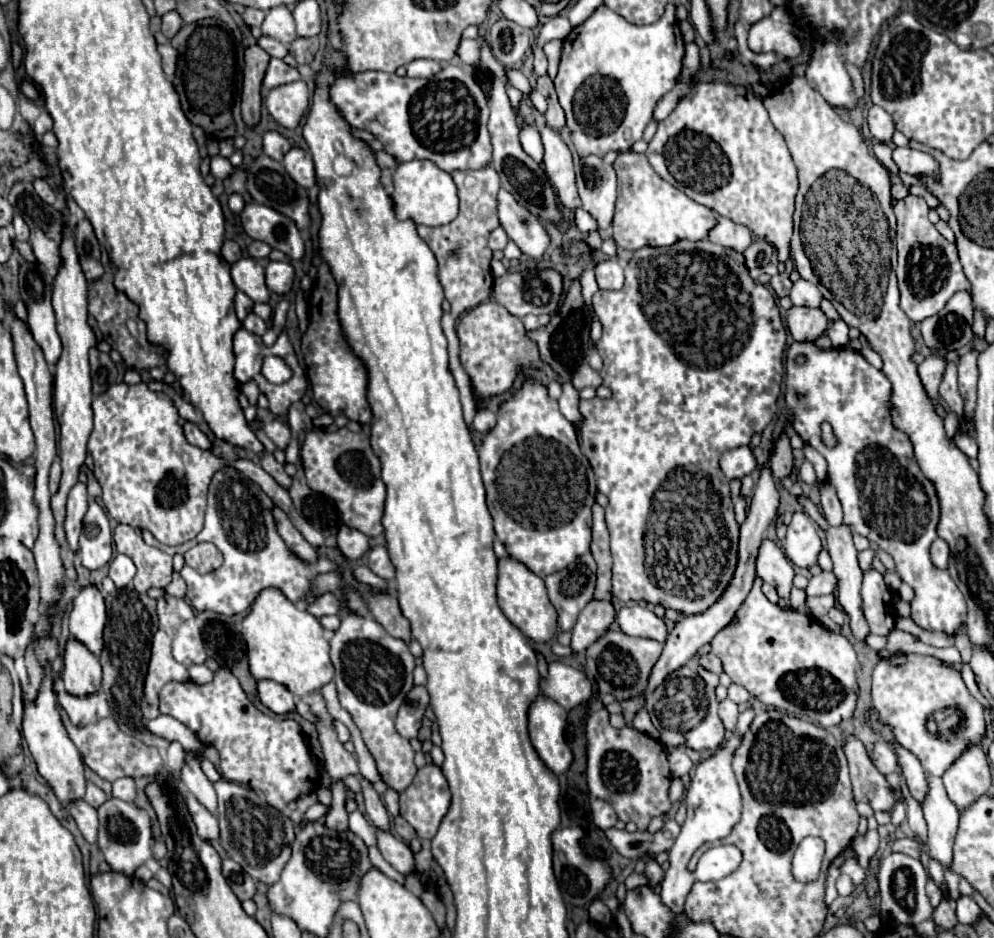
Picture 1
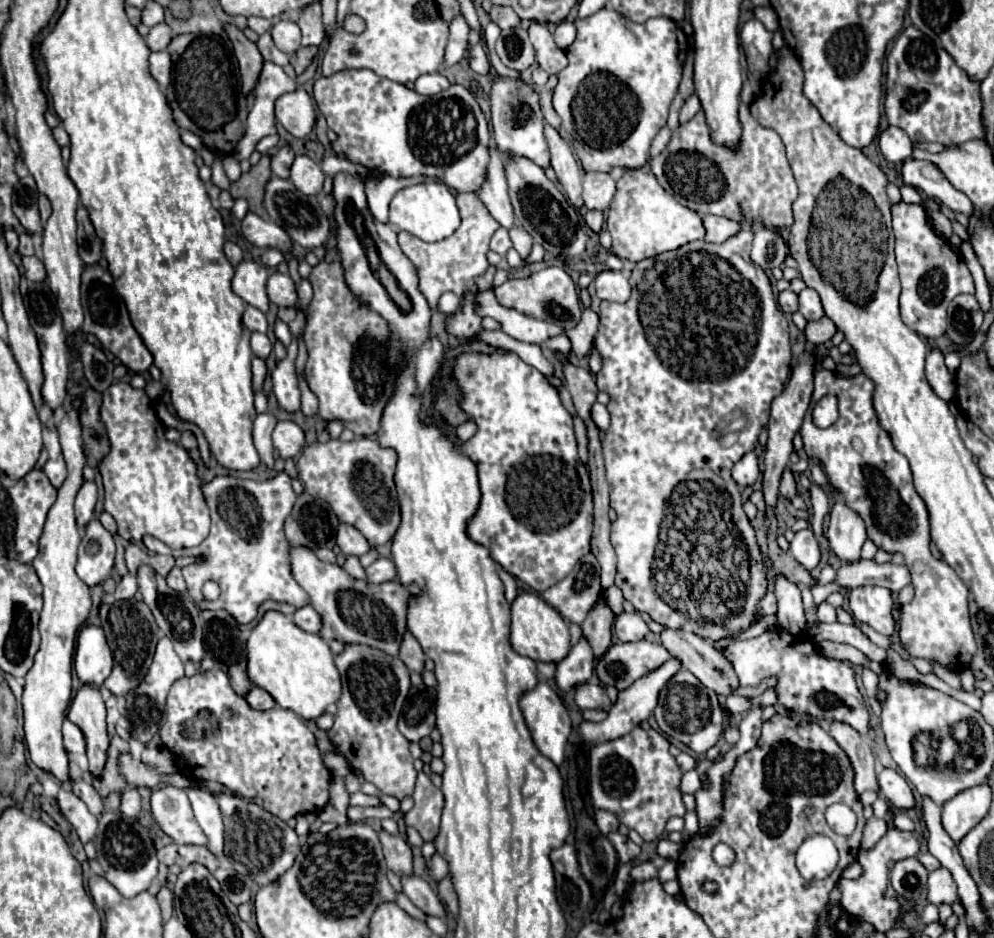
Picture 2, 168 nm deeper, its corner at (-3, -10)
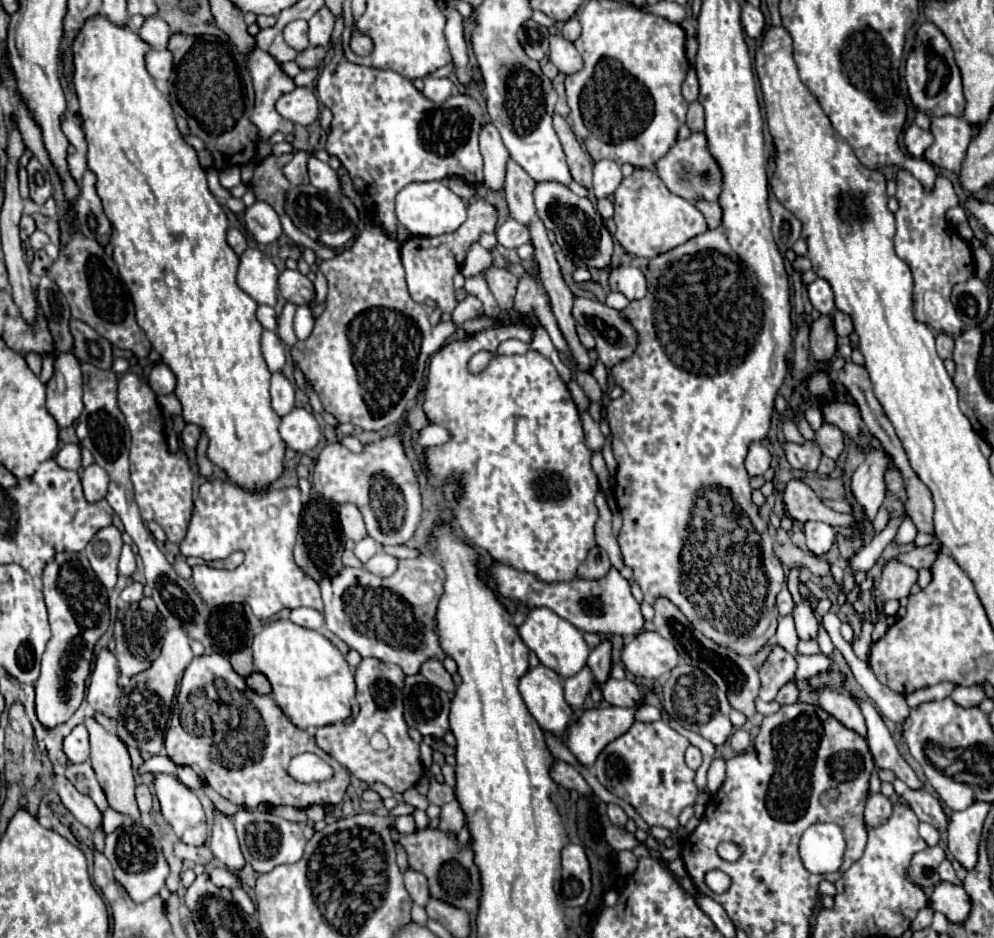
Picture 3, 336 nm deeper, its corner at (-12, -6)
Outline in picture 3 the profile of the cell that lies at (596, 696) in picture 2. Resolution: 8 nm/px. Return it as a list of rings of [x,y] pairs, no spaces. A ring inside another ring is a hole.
[[[608,678],[608,682],[604,682],[600,690],[604,700],[612,706],[636,706],[640,702],[640,690],[628,678],[626,680]]]

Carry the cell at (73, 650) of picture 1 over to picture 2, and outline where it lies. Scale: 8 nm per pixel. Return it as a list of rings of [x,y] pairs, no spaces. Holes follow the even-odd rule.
[[[81,686],[81,690],[71,702],[67,718],[75,726],[79,726],[81,732],[85,734],[89,772],[101,778],[109,748],[109,736],[105,726],[105,704],[101,692],[93,686]]]

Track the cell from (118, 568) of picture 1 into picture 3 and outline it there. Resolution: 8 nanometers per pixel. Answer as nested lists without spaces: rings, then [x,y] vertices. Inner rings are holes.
[[[130,582],[130,584],[122,590],[120,596],[122,596],[122,600],[128,602],[128,604],[130,604],[130,602],[140,602],[140,600],[142,600],[142,588],[144,588],[144,586],[142,586],[140,582]]]

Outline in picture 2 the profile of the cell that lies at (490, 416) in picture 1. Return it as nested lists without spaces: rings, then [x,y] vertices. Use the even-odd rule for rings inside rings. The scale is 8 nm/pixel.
[[[463,422],[463,424],[459,424],[459,426],[455,428],[455,436],[457,436],[461,442],[469,440],[475,432],[477,432],[477,426],[475,426],[473,422]]]

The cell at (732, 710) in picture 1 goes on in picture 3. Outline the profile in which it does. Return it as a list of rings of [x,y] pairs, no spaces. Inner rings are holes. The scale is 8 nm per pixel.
[[[738,728],[738,730],[730,736],[730,744],[732,744],[732,750],[734,750],[736,754],[744,752],[744,750],[750,746],[750,736],[748,736],[748,732],[742,730],[742,728]]]

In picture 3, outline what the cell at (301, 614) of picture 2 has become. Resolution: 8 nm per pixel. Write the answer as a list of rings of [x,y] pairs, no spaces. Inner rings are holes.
[[[296,608],[290,612],[290,620],[298,626],[310,628],[310,630],[320,630],[324,626],[324,618],[318,610],[314,608]]]

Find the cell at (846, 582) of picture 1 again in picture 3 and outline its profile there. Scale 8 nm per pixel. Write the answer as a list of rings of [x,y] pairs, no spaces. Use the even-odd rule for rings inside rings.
[[[870,450],[866,460],[856,468],[852,476],[852,494],[856,502],[864,510],[864,518],[874,522],[878,508],[884,502],[886,486],[884,486],[884,470],[886,470],[886,452]]]

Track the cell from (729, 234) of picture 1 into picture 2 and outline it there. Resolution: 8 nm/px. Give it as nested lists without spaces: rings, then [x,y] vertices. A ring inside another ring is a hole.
[[[705,214],[703,216],[703,226],[705,226],[705,242],[725,242],[729,236],[739,232],[739,222],[733,222],[723,216],[715,214]]]

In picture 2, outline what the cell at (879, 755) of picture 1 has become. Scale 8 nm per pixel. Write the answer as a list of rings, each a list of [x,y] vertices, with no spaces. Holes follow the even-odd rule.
[[[883,768],[877,774],[877,782],[879,782],[883,796],[891,802],[891,806],[895,806],[899,810],[915,808],[917,802],[915,802],[915,796],[911,792],[911,786],[907,784],[907,780],[901,774],[897,774],[895,770]]]

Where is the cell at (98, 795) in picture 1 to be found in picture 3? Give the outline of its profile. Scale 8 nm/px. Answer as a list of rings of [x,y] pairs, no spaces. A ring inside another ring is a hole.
[[[82,762],[82,764],[70,764],[66,768],[66,778],[86,796],[90,796],[94,800],[94,804],[98,806],[98,810],[106,810],[108,808],[108,802],[106,802],[106,796],[104,796],[104,790],[100,788],[98,780],[96,780],[96,774],[90,766],[90,762]]]

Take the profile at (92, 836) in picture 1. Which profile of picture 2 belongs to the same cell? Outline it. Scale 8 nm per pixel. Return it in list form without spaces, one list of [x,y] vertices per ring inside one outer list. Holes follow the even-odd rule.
[[[61,788],[57,794],[57,804],[61,814],[71,822],[75,832],[79,834],[81,842],[89,842],[97,834],[97,818],[87,810],[85,802],[77,798],[69,788]]]

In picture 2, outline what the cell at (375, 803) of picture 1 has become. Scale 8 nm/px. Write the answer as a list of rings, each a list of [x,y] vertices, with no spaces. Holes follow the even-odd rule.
[[[383,830],[379,832],[379,838],[381,838],[381,844],[383,844],[383,854],[385,854],[389,870],[395,872],[399,878],[411,876],[413,874],[411,846],[407,844],[407,840],[403,840],[399,836],[391,836]]]

